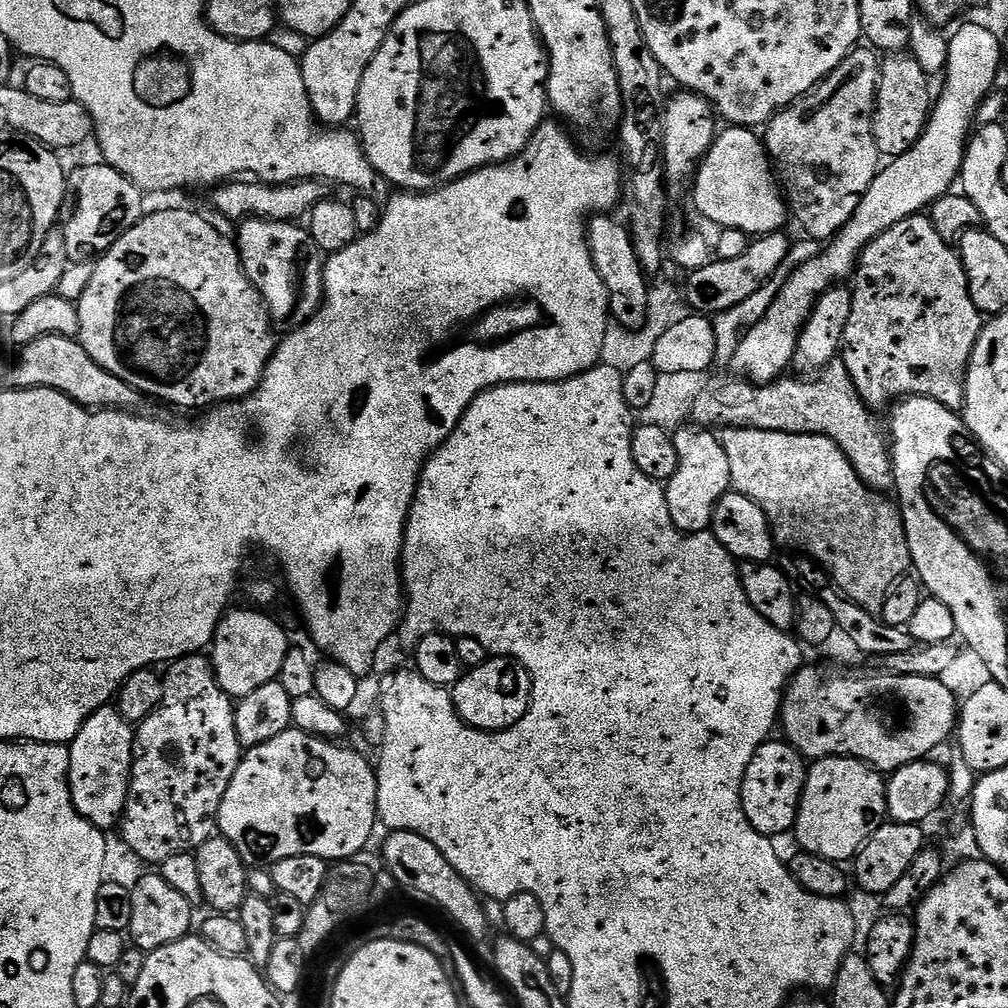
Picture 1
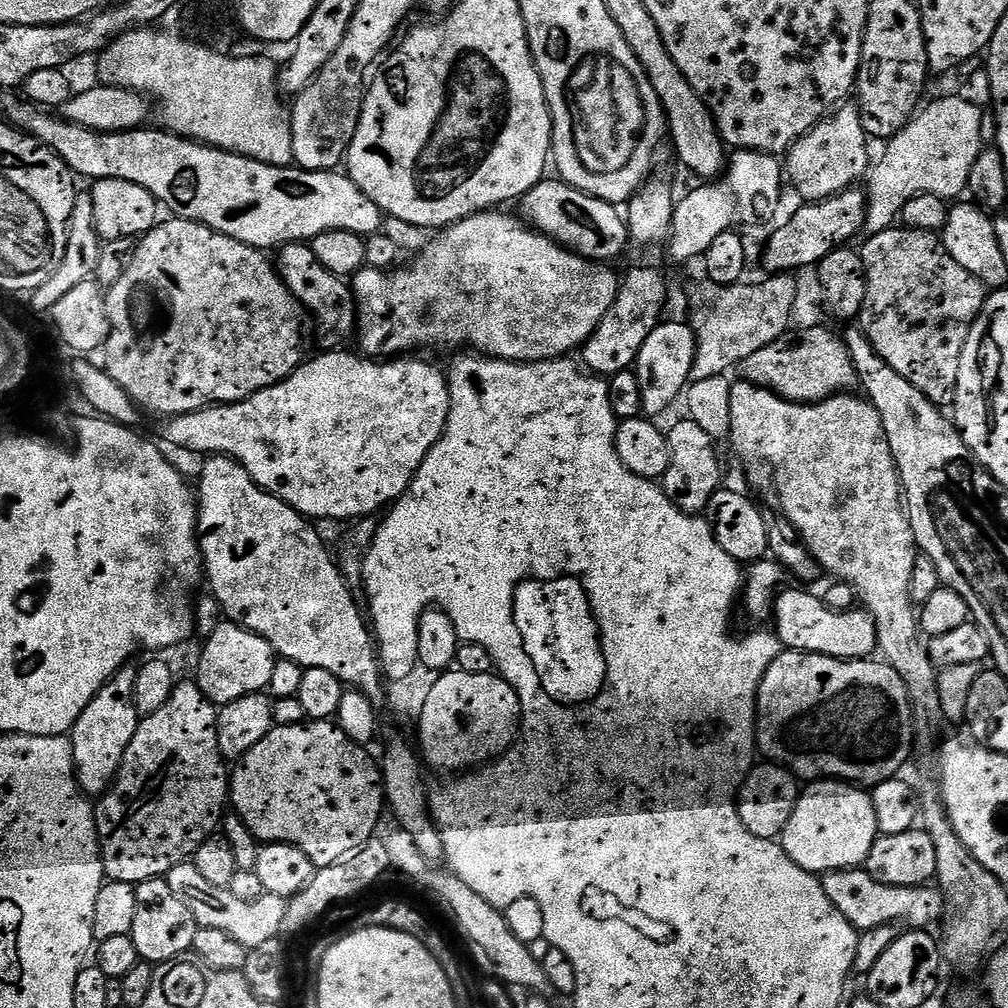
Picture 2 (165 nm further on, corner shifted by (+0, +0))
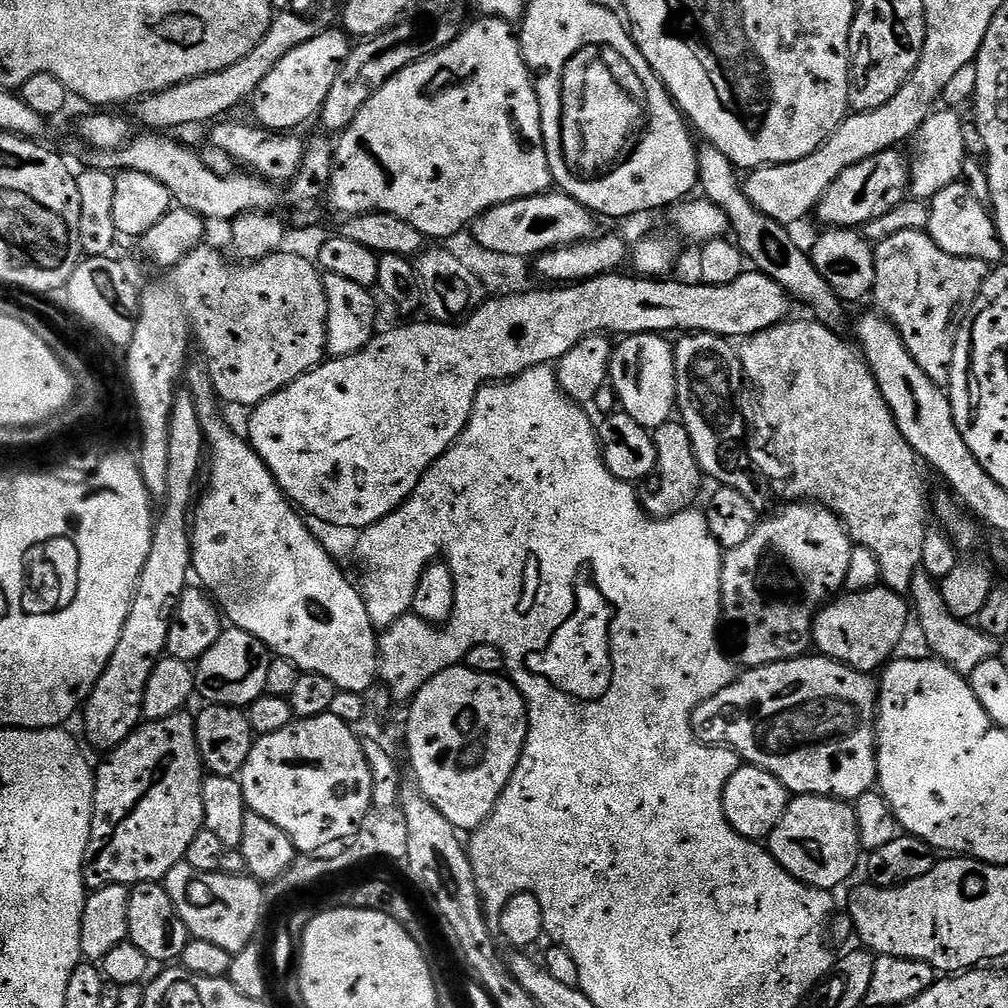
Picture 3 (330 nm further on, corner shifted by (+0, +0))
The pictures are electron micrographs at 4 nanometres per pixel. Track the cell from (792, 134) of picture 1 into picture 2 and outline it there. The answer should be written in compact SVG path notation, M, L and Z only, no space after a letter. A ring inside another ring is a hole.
M852 102L845 103L820 119L802 139L788 149L787 183L796 187L797 194L804 202L828 200L839 192L857 187L869 174L868 144L870 137L864 132L859 107Z

